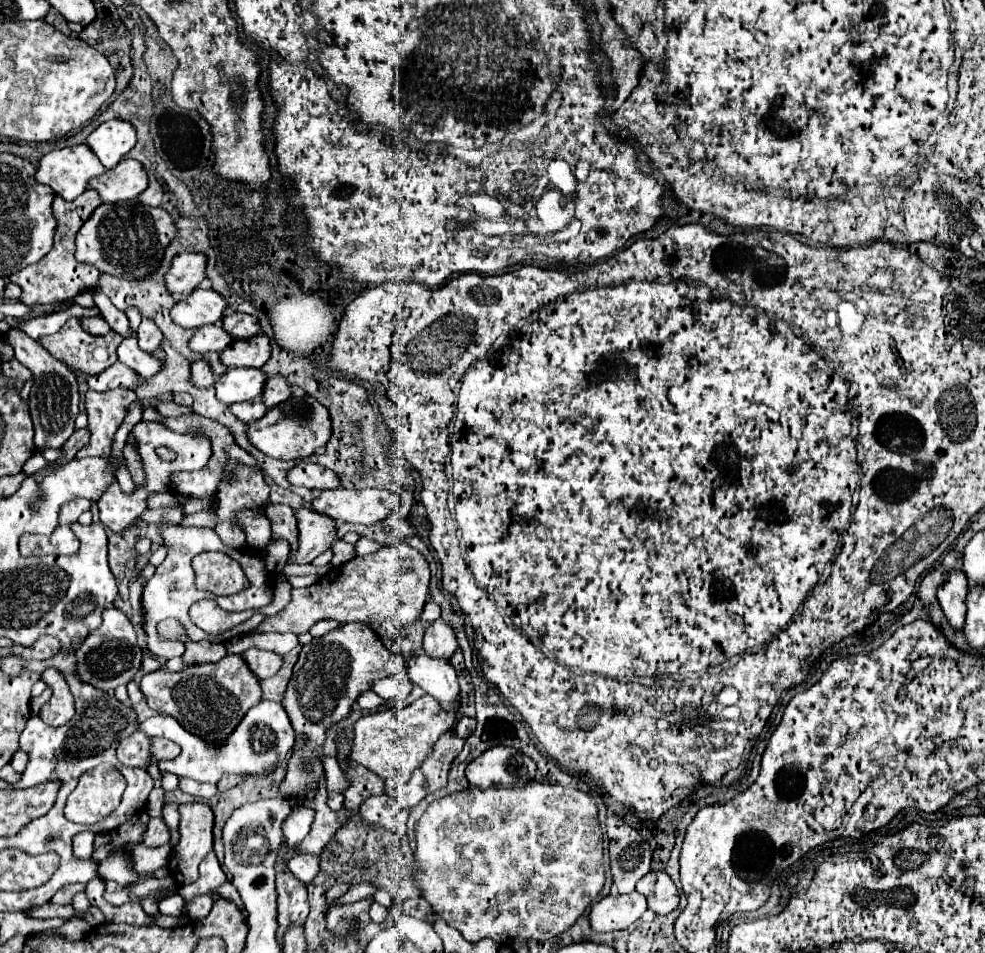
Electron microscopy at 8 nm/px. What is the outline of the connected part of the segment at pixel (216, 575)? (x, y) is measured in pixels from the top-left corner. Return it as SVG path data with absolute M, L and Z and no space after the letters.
M202 553L192 561L196 587L214 595L234 595L248 587L240 565L226 553Z

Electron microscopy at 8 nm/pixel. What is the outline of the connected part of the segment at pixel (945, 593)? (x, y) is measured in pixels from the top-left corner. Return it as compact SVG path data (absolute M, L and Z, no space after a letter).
M954 571L948 577L948 581L938 587L938 603L944 609L948 621L954 629L964 627L966 593L968 593L968 579L966 579L964 571Z

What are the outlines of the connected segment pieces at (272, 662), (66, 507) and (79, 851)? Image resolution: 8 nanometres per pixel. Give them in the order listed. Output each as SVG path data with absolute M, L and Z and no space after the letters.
M256 647L244 651L244 659L258 679L268 679L276 675L276 671L280 671L282 667L282 655L276 655L274 651L256 649Z
M74 499L62 505L60 509L60 523L74 523L86 509L90 509L92 501L88 499Z
M84 831L84 833L78 833L72 837L74 841L74 855L78 859L90 859L92 851L94 851L94 833L92 831Z

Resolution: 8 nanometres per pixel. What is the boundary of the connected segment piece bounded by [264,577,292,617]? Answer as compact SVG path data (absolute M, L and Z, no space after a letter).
M280 577L278 583L276 583L276 587L274 587L274 599L272 599L272 603L270 603L268 607L264 607L264 615L266 615L266 617L272 617L272 615L276 615L284 605L288 605L288 601L290 601L290 591L292 591L292 587L290 587L290 583L286 581L286 577Z

